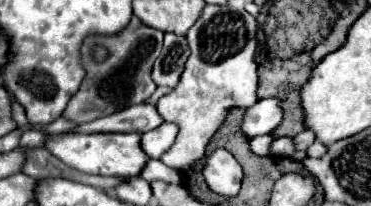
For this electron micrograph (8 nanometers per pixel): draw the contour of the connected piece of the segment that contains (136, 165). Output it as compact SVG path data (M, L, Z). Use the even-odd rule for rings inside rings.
M71 133L71 135L45 135L45 147L65 165L91 175L135 177L147 163L147 155L141 151L139 135L115 135L115 133Z

